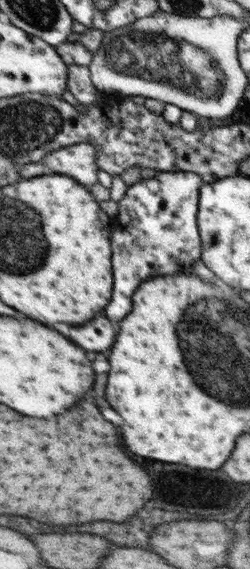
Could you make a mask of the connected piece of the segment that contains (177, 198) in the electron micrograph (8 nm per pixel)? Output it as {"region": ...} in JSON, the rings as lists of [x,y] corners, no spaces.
{"region":[[[185,170],[161,172],[150,179],[130,184],[124,196],[117,201],[118,210],[114,215],[114,232],[110,245],[114,245],[114,301],[108,301],[104,315],[108,321],[120,321],[130,311],[130,295],[148,277],[191,275],[192,263],[200,259],[201,245],[196,225],[198,188],[203,181],[198,174]]]}

